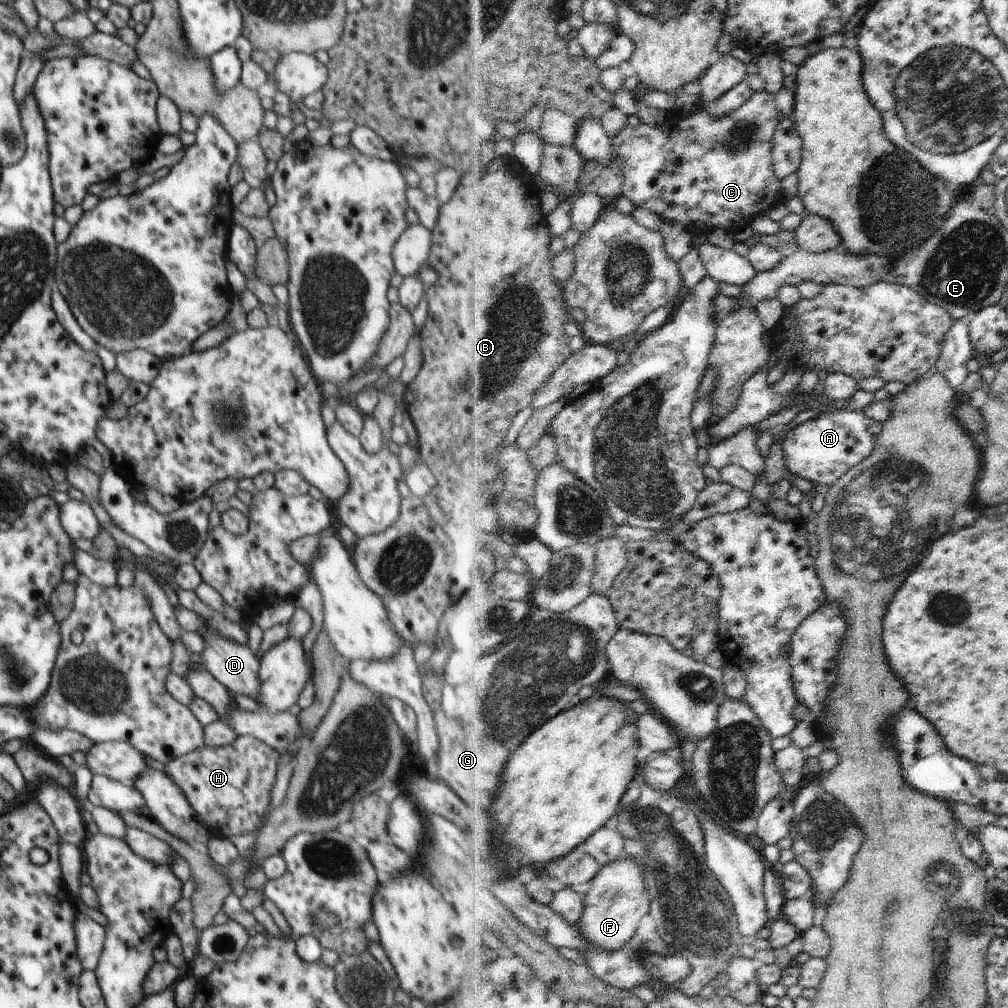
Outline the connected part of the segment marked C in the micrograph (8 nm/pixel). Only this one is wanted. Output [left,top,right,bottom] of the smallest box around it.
[613,91,788,236]

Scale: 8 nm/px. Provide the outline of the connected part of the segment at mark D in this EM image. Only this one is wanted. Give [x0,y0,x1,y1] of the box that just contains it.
[201,624,259,700]

